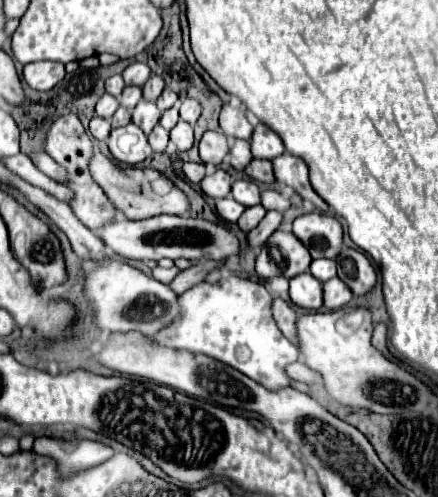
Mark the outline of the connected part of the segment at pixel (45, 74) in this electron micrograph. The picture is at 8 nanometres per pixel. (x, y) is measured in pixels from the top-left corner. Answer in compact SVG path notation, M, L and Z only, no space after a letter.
M36 61L24 67L24 81L36 91L50 91L64 75L64 65L56 61Z

